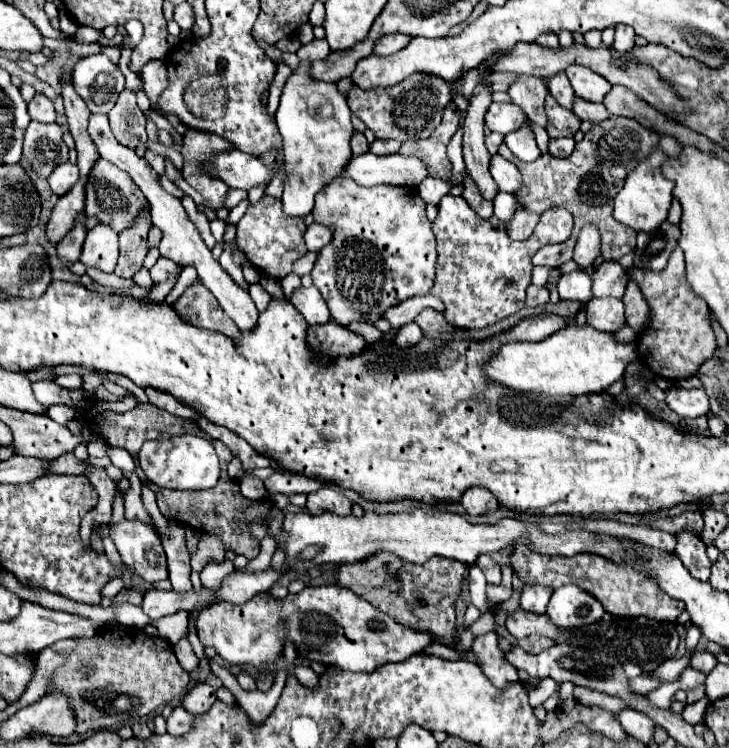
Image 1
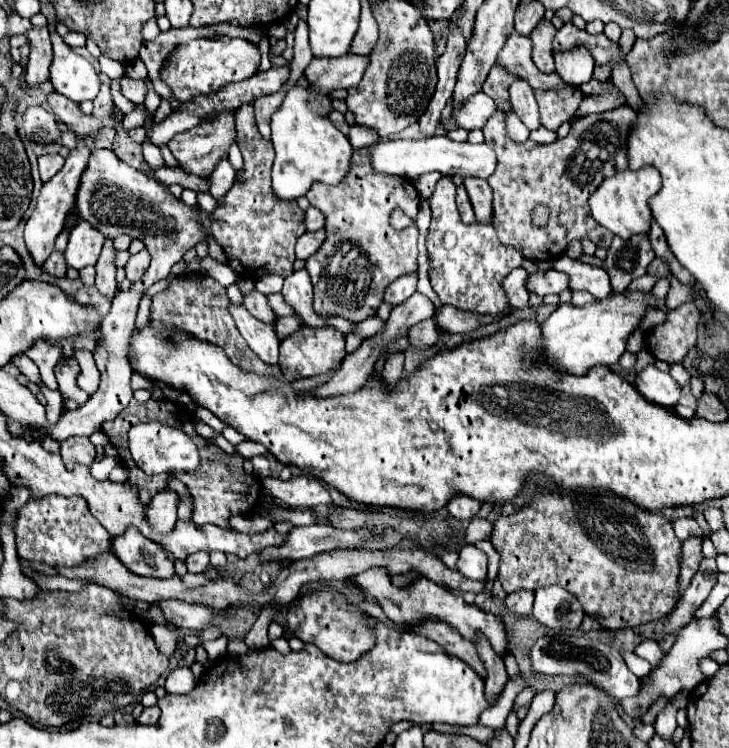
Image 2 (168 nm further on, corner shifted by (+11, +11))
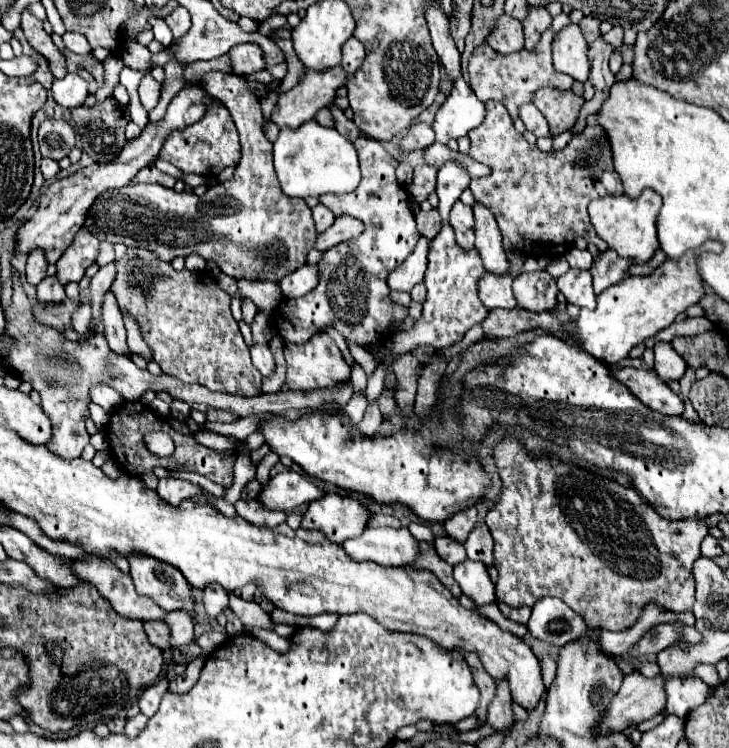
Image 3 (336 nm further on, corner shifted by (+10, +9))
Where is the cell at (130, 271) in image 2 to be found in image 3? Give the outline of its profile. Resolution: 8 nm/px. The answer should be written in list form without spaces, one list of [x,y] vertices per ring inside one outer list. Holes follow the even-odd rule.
[[[130,248],[122,260],[116,260],[116,268],[118,274],[110,290],[118,298],[120,311],[128,312],[138,320],[142,338],[150,346],[154,360],[164,374],[176,376],[188,384],[202,384],[214,392],[228,392],[238,396],[262,394],[260,388],[264,376],[250,362],[250,350],[240,334],[238,322],[230,312],[230,294],[226,294],[212,276],[205,272],[196,273],[189,270],[176,272],[170,264],[158,262],[154,254],[142,248]]]

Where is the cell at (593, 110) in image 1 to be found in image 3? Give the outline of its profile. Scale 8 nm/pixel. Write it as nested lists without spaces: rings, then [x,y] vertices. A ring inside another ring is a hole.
[[[506,14],[498,20],[498,28],[494,34],[488,38],[488,44],[500,52],[500,54],[512,54],[524,48],[524,30],[522,24]]]

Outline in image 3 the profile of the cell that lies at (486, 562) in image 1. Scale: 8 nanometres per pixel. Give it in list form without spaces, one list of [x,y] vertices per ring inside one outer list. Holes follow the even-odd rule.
[[[466,558],[464,562],[454,566],[454,580],[460,584],[462,592],[470,596],[478,606],[490,604],[496,600],[494,584],[490,582],[488,568],[480,560]]]

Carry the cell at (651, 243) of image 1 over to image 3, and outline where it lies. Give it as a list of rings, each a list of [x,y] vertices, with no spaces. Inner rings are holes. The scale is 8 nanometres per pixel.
[[[606,250],[600,256],[596,256],[594,266],[590,268],[590,272],[594,274],[596,294],[600,294],[602,290],[606,290],[606,288],[622,282],[624,278],[628,278],[630,266],[634,266],[634,262],[630,258],[618,256],[616,250]]]

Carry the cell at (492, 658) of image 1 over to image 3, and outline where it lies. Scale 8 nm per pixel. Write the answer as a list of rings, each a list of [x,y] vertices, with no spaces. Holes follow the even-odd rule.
[[[500,680],[498,686],[496,686],[496,696],[494,700],[490,702],[488,706],[488,714],[486,714],[486,722],[492,724],[498,732],[506,730],[508,726],[514,724],[514,718],[512,718],[512,696],[510,696],[510,686],[508,682]]]

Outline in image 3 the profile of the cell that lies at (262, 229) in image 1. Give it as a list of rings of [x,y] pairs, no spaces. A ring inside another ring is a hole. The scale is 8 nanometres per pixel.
[[[208,72],[202,86],[214,98],[222,98],[240,134],[242,158],[232,180],[210,186],[204,196],[196,196],[194,192],[178,194],[160,184],[112,188],[94,200],[84,226],[98,240],[146,248],[164,262],[172,262],[176,256],[198,254],[204,260],[214,260],[228,276],[280,282],[284,276],[302,268],[306,254],[314,248],[318,232],[312,212],[302,198],[282,194],[272,166],[272,144],[262,132],[260,100],[246,90],[246,80],[226,72]],[[170,236],[188,236],[188,246],[172,246],[168,242]]]

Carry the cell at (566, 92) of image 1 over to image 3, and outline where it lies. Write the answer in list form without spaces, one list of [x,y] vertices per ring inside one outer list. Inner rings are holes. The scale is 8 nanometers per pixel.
[[[530,6],[528,18],[522,24],[524,24],[524,36],[526,36],[526,50],[534,50],[536,44],[540,42],[542,32],[550,28],[552,16],[542,6],[538,6],[538,8],[536,6]]]

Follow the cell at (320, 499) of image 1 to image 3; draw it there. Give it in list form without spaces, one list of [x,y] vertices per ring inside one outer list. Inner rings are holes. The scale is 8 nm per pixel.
[[[286,470],[268,482],[268,486],[260,492],[260,502],[270,510],[292,512],[302,504],[320,500],[322,496],[324,490],[316,486],[308,476]]]

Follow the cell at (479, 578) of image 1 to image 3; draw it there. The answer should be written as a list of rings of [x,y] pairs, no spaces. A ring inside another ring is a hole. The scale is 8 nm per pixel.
[[[410,524],[408,530],[410,530],[410,534],[412,534],[416,540],[426,540],[426,542],[434,544],[434,538],[436,538],[436,536],[432,534],[432,530],[430,530],[428,526],[424,526],[424,524]]]

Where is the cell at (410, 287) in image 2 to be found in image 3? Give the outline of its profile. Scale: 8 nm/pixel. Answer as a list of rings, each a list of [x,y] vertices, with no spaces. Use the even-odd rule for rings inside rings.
[[[420,238],[414,252],[402,262],[388,278],[388,286],[394,292],[410,292],[418,282],[422,282],[426,272],[428,256],[428,238]]]

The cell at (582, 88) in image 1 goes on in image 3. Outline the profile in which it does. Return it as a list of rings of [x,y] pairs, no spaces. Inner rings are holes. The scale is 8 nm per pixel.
[[[570,24],[554,36],[552,56],[554,56],[556,72],[568,74],[578,82],[588,80],[588,74],[590,74],[588,44],[582,38],[578,24]]]

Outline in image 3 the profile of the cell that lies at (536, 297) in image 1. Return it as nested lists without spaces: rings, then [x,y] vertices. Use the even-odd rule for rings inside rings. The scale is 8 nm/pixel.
[[[486,274],[486,278],[482,278],[482,282],[478,282],[480,286],[480,300],[484,302],[484,306],[488,310],[492,308],[516,308],[516,298],[512,294],[512,282],[514,278],[510,274],[506,276],[494,276],[494,274]]]

